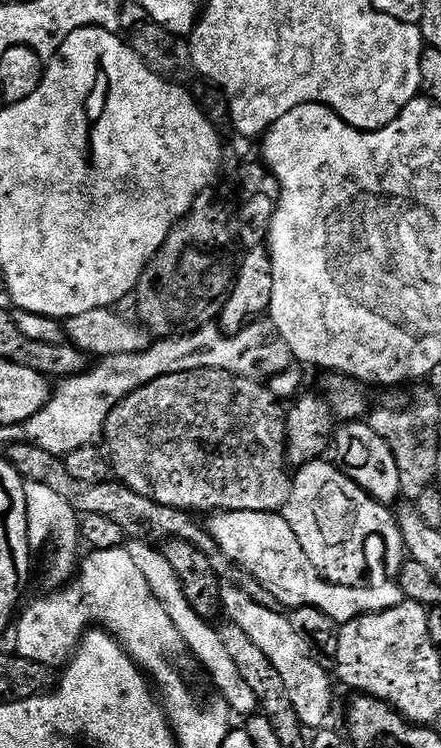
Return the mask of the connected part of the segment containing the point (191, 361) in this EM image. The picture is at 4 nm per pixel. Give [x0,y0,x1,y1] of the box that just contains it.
[24,318,293,456]

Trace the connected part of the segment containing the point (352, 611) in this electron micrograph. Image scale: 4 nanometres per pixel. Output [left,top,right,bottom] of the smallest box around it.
[206,512,406,625]

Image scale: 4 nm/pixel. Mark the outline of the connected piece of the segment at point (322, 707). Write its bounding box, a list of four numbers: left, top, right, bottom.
[220,583,332,730]

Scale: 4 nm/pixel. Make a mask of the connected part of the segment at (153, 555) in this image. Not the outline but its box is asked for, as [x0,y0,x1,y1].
[126,539,258,718]

